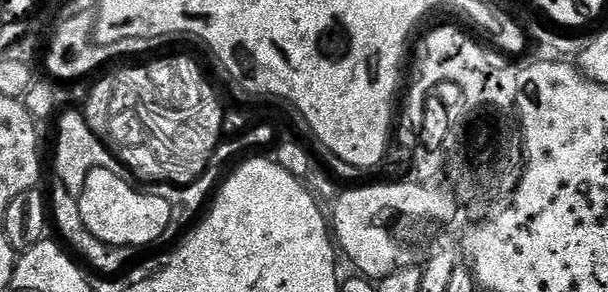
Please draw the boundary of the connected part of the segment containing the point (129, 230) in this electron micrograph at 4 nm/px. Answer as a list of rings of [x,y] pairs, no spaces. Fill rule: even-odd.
[[[92,170],[84,182],[84,190],[76,199],[84,226],[88,226],[100,242],[114,248],[141,250],[145,244],[154,244],[165,232],[171,231],[170,207],[164,198],[152,198],[149,190],[137,192],[132,185],[130,180],[116,178],[116,174],[108,170]]]

